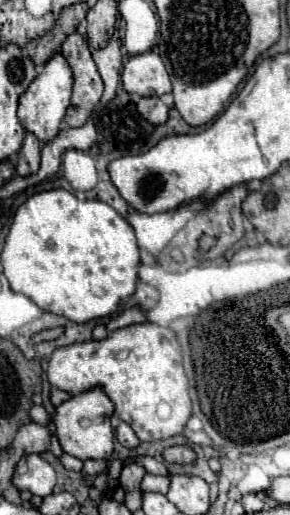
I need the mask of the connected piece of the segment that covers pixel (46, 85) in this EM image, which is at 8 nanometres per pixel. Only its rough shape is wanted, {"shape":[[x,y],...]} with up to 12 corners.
{"shape":[[55,53],[21,93],[17,115],[39,141],[57,135],[73,73]]}

